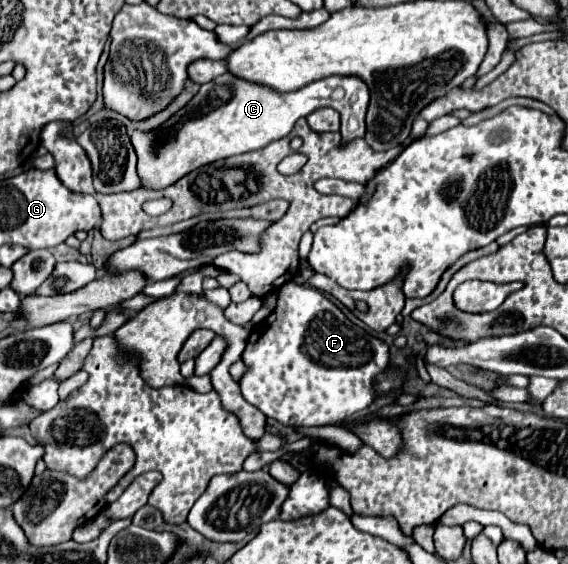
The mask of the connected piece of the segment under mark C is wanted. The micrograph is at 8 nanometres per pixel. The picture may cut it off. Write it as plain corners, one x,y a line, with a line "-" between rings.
226,71
210,83
204,83
198,95
160,129
150,133
134,131
132,145
138,157
136,173
142,179
142,187
164,189
202,165
256,151
280,137
286,137
300,117
306,117
322,107
332,107
340,113
342,140
344,143
352,141
356,137
364,137
368,101
368,85
352,75
324,77
300,87
300,91
282,93
272,91
270,87
260,87
258,83
248,83
246,79

